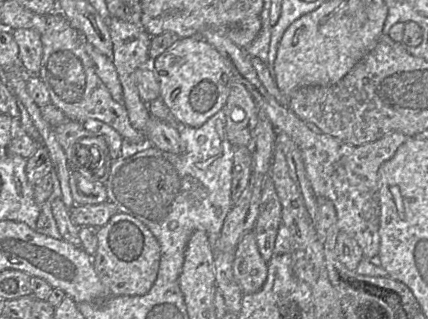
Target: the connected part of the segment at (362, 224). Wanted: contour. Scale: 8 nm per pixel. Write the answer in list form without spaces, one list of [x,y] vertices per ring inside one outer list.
[[[206,28],[200,31],[199,37],[212,45],[228,62],[236,80],[246,86],[259,109],[272,123],[276,130],[276,136],[278,132],[283,132],[295,142],[300,149],[306,174],[314,194],[316,197],[330,200],[335,207],[339,231],[356,240],[365,258],[379,255],[379,168],[384,162],[391,159],[397,149],[410,137],[399,132],[392,132],[374,142],[353,146],[330,135],[314,133],[287,105],[278,102],[267,92],[258,78],[251,62],[251,56],[246,49],[237,46],[228,37],[214,29]]]

